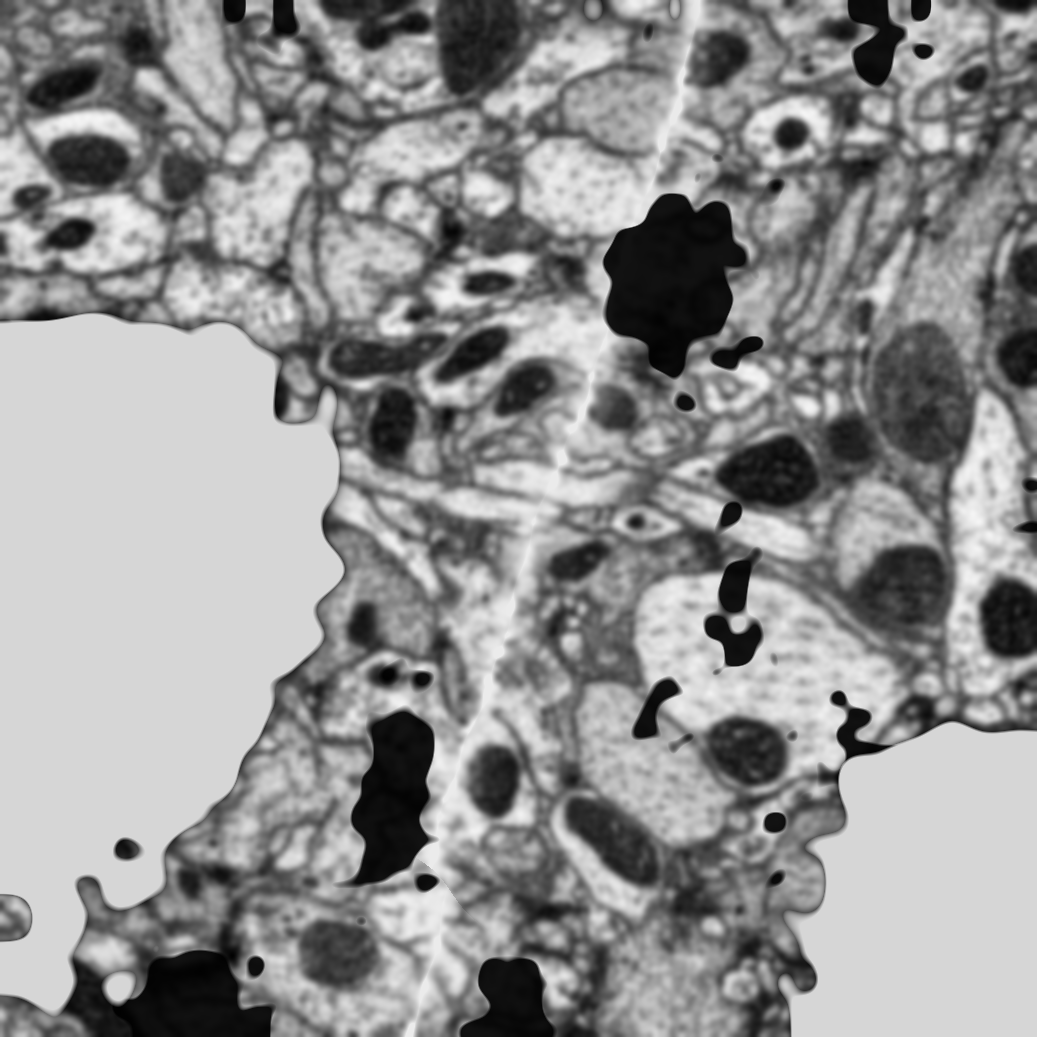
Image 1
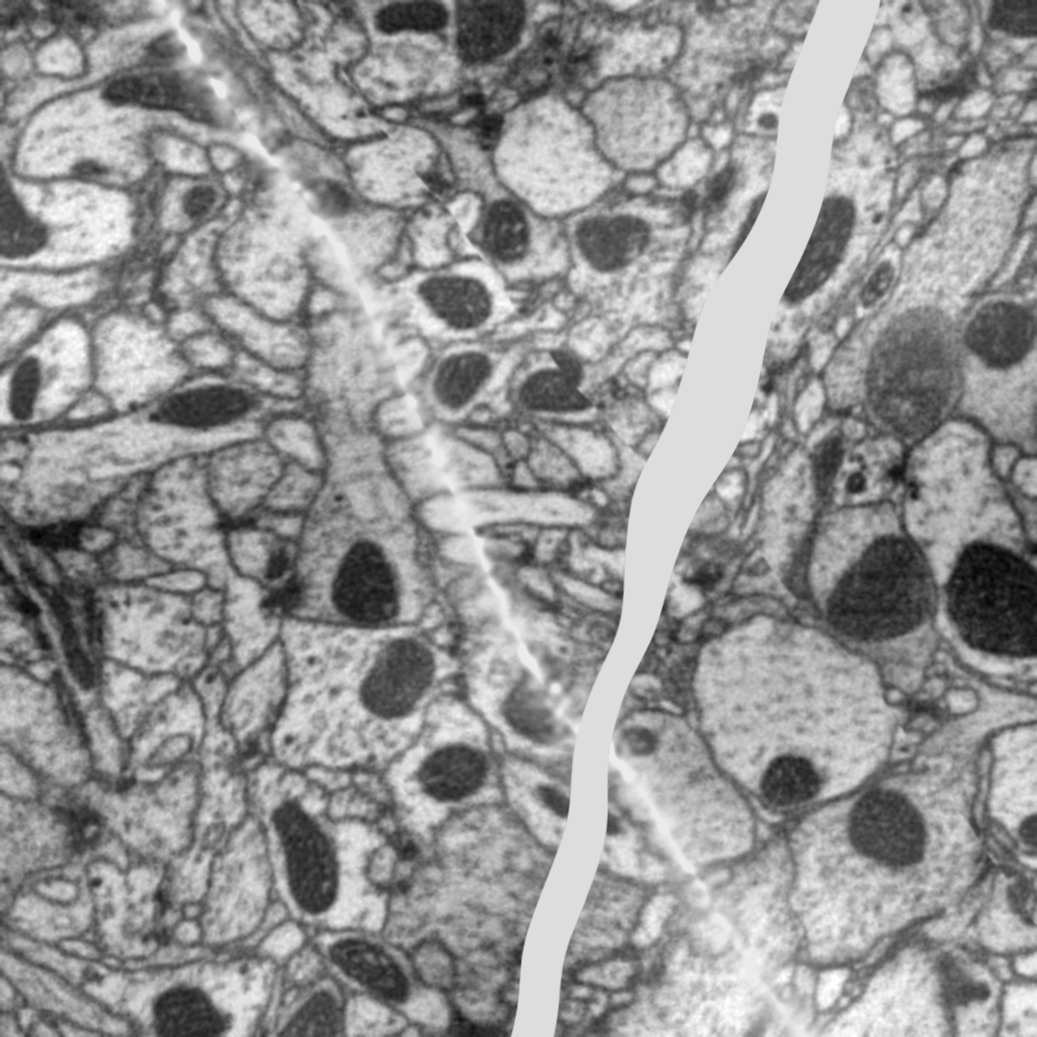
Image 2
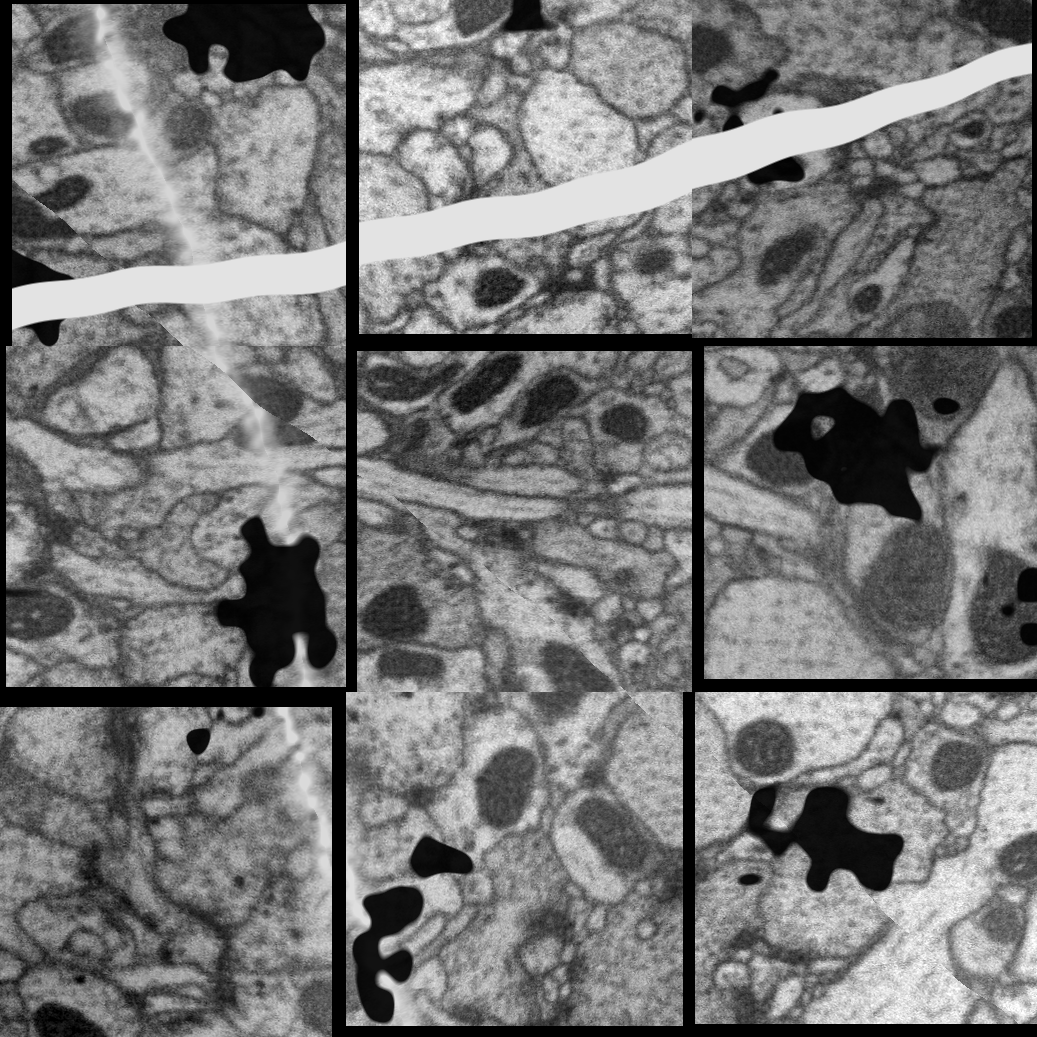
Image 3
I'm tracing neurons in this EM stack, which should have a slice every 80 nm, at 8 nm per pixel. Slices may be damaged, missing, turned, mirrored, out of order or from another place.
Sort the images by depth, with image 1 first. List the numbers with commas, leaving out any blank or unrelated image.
1, 3, 2

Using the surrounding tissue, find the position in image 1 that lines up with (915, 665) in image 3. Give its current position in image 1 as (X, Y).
(919, 665)

